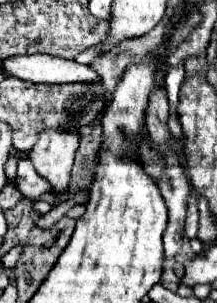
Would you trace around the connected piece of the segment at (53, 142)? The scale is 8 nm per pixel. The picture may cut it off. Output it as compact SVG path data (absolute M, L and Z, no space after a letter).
M43 131L39 135L39 141L29 153L29 161L33 163L35 171L51 183L51 195L57 197L57 203L61 203L59 197L69 193L69 181L71 181L71 167L73 167L73 157L79 147L79 135L75 133L61 133L61 131Z

